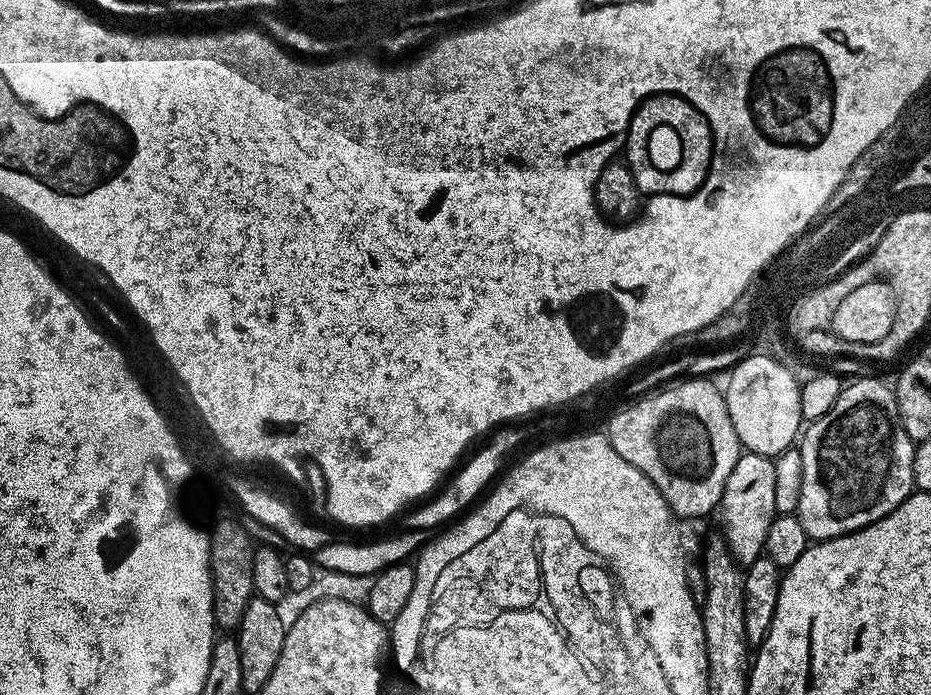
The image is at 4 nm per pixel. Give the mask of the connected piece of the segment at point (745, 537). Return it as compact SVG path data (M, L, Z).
M745 451L734 462L730 478L726 478L724 493L720 499L719 515L724 515L722 538L728 543L728 549L737 564L747 566L764 555L766 534L770 531L770 522L778 515L774 506L774 466L773 457L757 452Z

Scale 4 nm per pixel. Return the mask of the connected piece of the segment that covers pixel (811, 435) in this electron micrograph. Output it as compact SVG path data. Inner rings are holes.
M880 380L845 383L838 402L834 402L822 418L811 421L803 429L798 447L802 458L802 498L798 515L802 526L806 526L809 541L833 540L862 530L893 512L914 491L914 442L900 425L895 391Z

